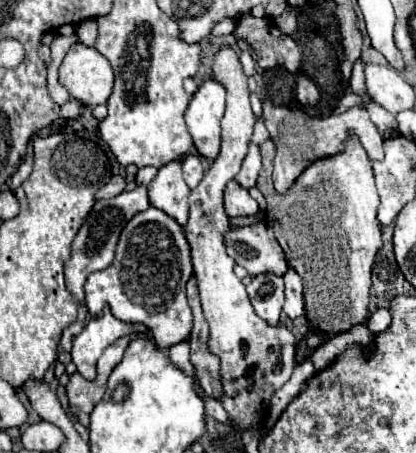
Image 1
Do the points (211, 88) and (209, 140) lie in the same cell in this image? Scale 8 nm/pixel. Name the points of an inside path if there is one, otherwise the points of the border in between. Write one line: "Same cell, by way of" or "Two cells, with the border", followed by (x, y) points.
Same cell, by way of (207, 115)

